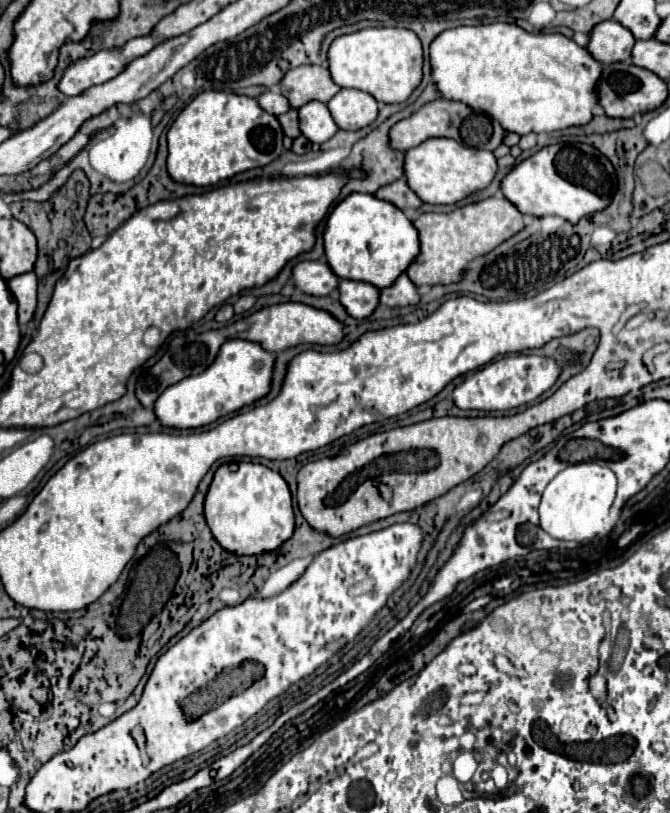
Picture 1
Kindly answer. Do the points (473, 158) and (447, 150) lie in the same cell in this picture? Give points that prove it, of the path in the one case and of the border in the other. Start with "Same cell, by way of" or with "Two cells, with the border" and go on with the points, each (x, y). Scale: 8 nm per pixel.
Same cell, by way of (460, 161)

